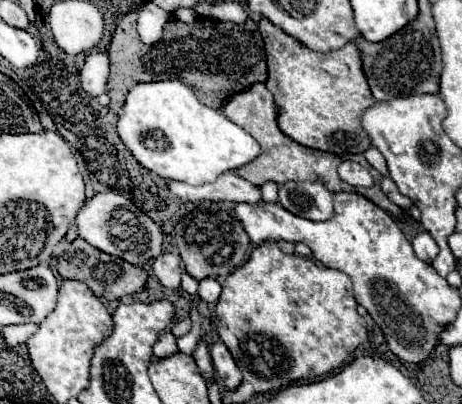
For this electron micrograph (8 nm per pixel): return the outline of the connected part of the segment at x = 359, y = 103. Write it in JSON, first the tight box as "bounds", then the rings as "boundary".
{"bounds":[259,17,375,155],"boundary":[[[265,17],[259,21],[259,31],[267,47],[269,79],[265,87],[275,95],[281,131],[293,141],[317,151],[335,155],[365,153],[371,139],[361,127],[361,115],[375,105],[375,99],[363,73],[359,47],[351,41],[341,49],[319,53],[305,47]]]}

